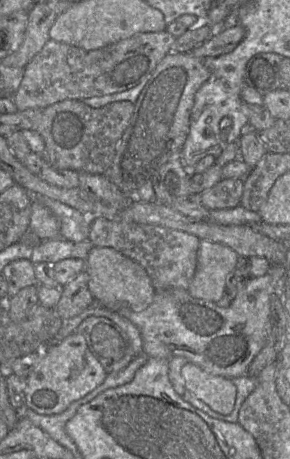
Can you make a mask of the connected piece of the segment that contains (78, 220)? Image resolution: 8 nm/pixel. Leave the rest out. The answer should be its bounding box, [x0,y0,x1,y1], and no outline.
[25,188,95,242]

